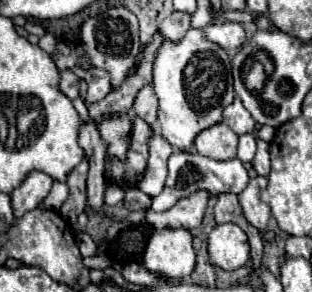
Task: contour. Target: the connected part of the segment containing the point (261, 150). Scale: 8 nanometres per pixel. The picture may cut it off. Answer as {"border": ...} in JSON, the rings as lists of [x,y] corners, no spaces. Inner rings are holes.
{"border":[[[258,140],[258,150],[256,150],[256,158],[254,158],[254,168],[260,176],[268,176],[270,174],[270,154],[268,154],[268,144]]]}

